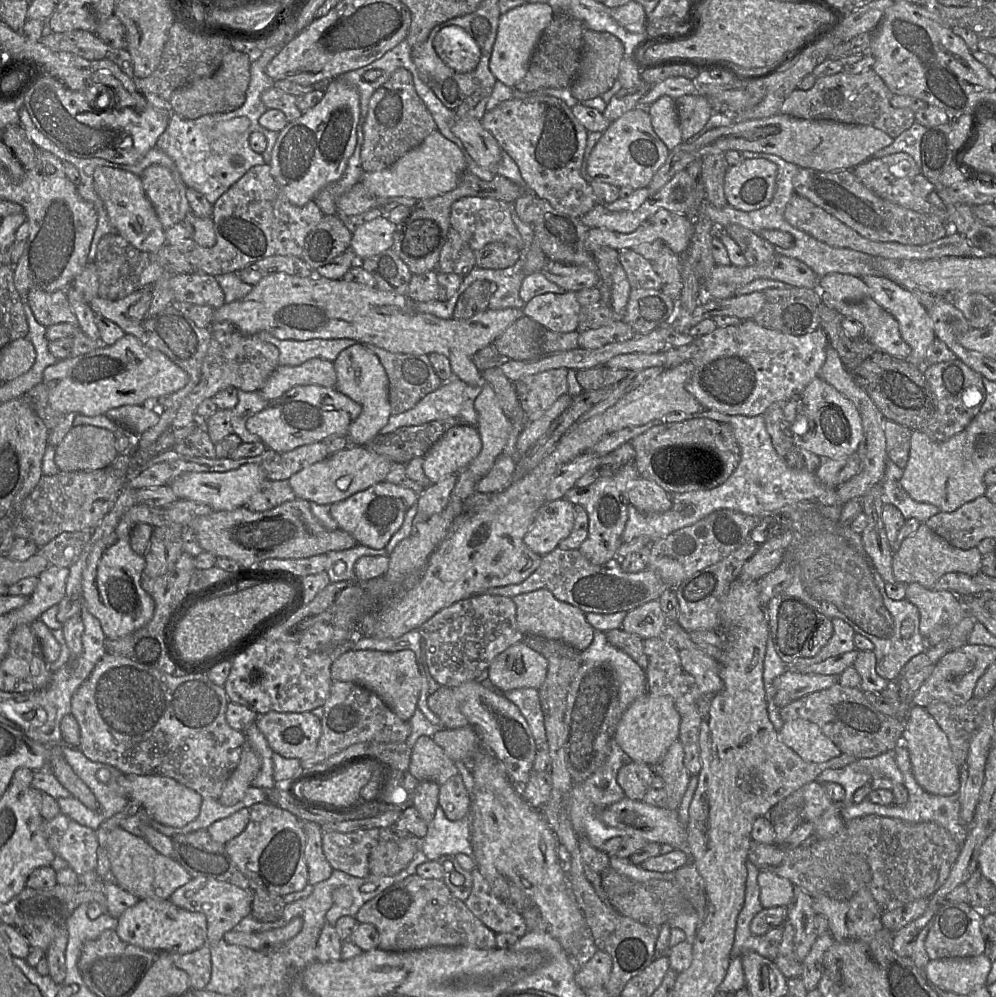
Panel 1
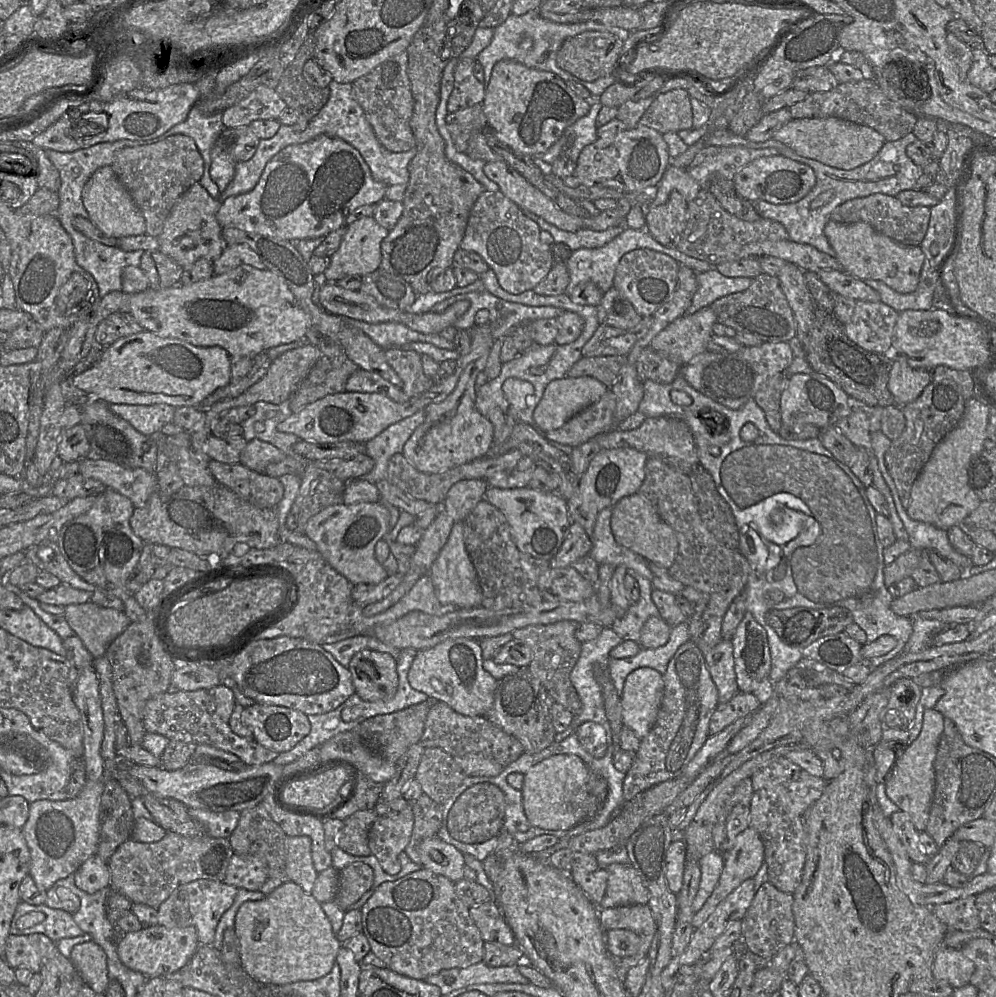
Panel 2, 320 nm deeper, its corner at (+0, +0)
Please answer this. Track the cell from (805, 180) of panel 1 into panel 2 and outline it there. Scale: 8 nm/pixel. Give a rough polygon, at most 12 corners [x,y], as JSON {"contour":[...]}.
{"contour":[[877,193],[846,201],[830,220],[864,222],[920,246],[930,207]]}

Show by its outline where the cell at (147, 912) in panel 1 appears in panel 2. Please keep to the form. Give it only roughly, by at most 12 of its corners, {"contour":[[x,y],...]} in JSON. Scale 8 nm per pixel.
{"contour":[[157,924],[121,934],[126,967],[153,978],[181,969],[195,927]]}

